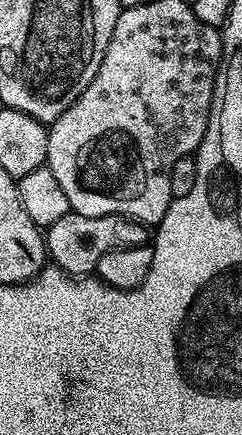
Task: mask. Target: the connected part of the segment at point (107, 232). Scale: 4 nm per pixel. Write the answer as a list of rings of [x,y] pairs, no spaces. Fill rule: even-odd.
[[[69,211],[65,218],[53,222],[53,226],[45,229],[45,243],[50,263],[60,268],[69,276],[90,276],[95,271],[97,262],[101,262],[101,254],[109,254],[109,250],[132,248],[148,243],[153,232],[146,224],[140,224],[125,216],[86,216]]]

